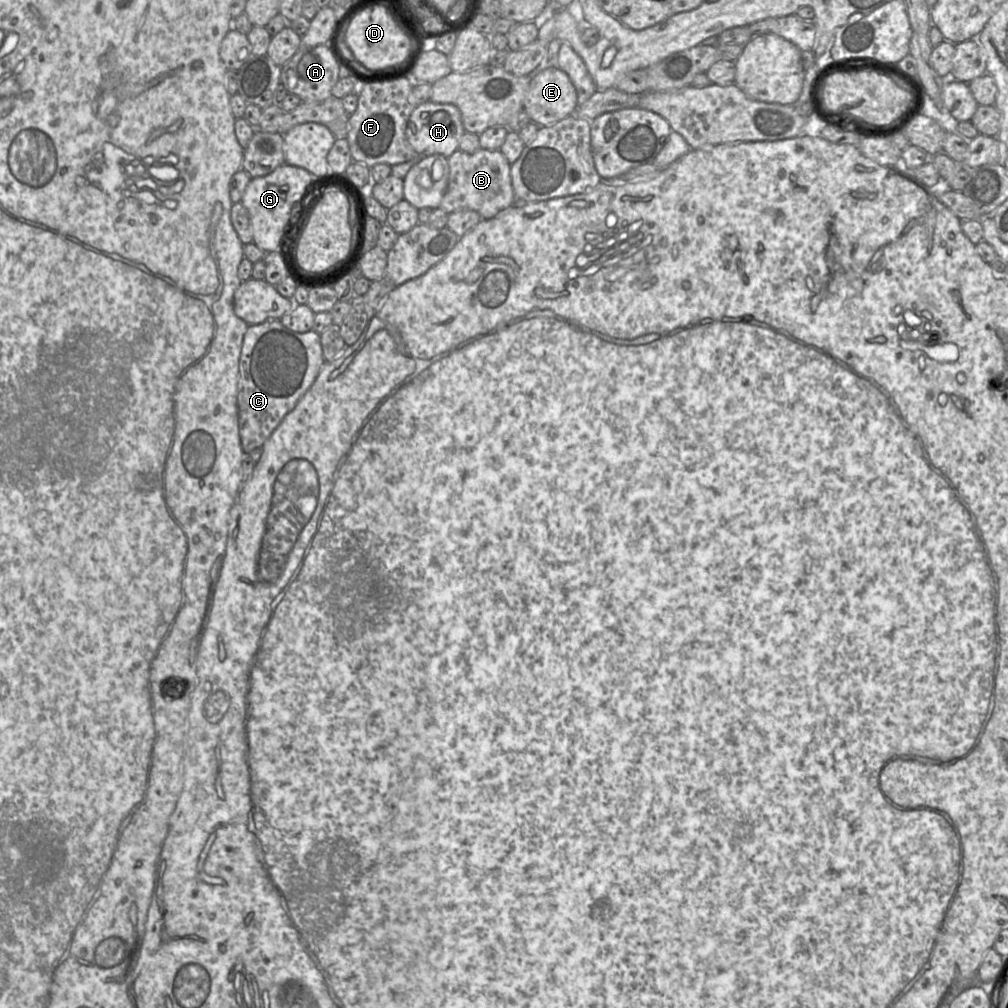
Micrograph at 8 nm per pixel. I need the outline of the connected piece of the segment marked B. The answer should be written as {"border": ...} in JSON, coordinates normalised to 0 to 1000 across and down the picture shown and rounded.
{"border":[[[475,147],[468,153],[452,149],[443,157],[443,160],[445,165],[444,184],[436,204],[443,212],[468,208],[473,210],[478,217],[486,217],[512,201],[507,181],[507,163],[496,149]]]}

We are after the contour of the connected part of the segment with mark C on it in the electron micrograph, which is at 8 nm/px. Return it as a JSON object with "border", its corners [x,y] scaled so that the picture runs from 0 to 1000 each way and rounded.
{"border":[[[275,316],[247,322],[241,334],[235,382],[237,433],[242,449],[260,444],[310,383],[321,360],[315,330],[289,328]]]}

